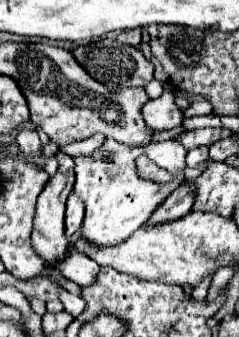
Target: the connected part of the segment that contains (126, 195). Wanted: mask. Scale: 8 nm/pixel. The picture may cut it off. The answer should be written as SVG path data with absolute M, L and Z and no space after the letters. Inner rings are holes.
M109 138L105 140L103 148L93 152L91 156L75 158L77 180L73 192L85 204L81 238L93 242L93 246L117 246L119 242L125 242L125 238L129 238L139 226L143 226L153 210L183 182L185 156L187 150L177 140L165 140L147 146L127 146ZM149 152L161 152L161 158L165 158L165 154L169 158L175 158L175 180L171 184L155 184L135 174L135 160L141 154Z

